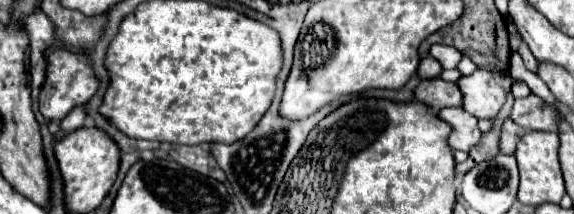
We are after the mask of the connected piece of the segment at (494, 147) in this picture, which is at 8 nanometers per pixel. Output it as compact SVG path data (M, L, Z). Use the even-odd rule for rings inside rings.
M509 96L509 100L503 104L501 114L493 118L493 126L491 126L491 130L489 130L489 132L483 132L479 144L473 146L473 148L469 150L469 158L467 158L463 164L457 164L457 166L455 166L455 172L465 174L465 172L469 172L469 168L477 166L479 162L483 162L483 160L491 160L493 156L499 154L501 122L509 116L509 112L511 112L511 104L513 104L513 96Z

